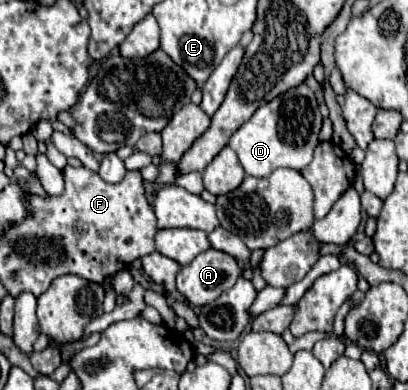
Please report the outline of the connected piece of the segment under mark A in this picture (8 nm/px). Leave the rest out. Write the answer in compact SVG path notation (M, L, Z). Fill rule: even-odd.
M210 248L178 272L176 286L178 292L186 296L188 304L200 308L214 302L224 290L232 288L240 272L238 262L230 254Z

